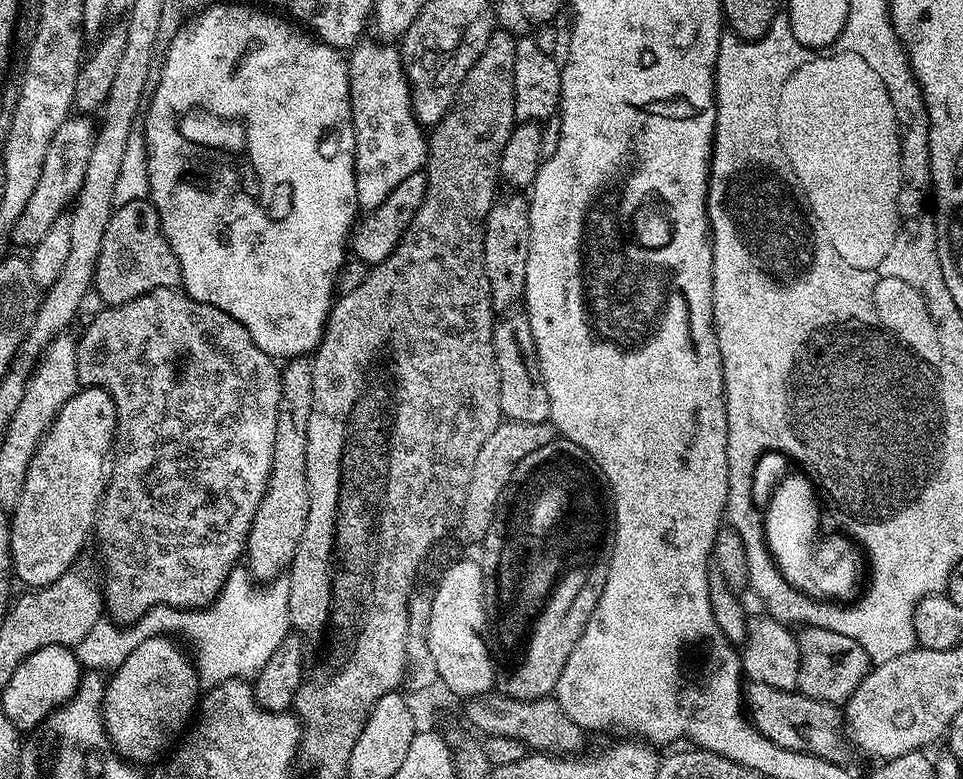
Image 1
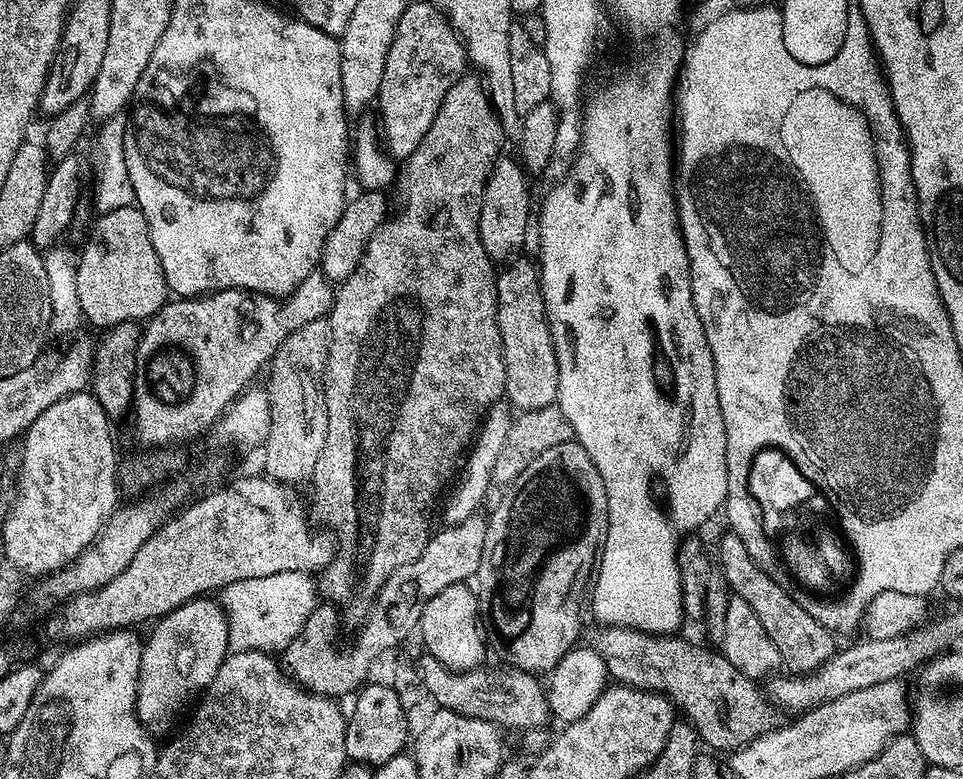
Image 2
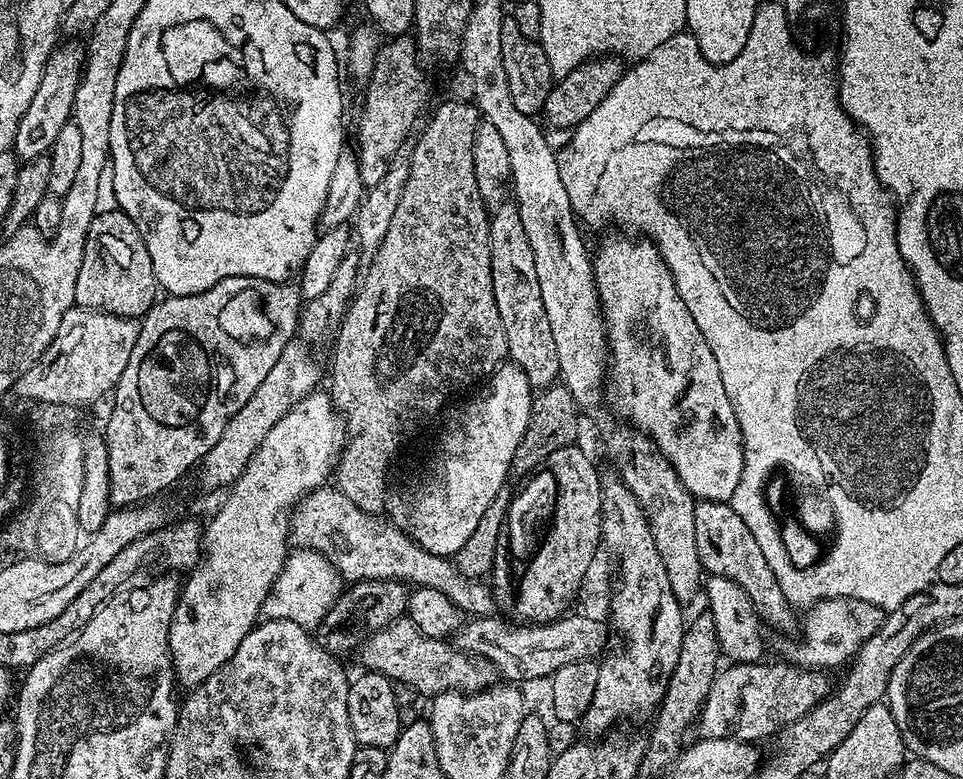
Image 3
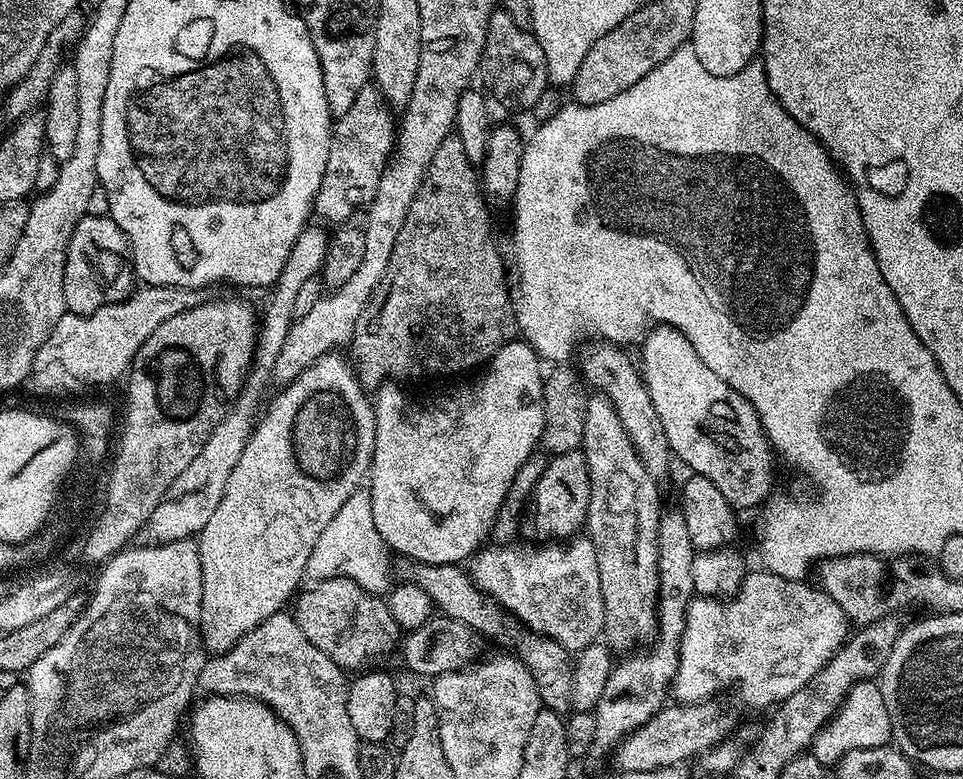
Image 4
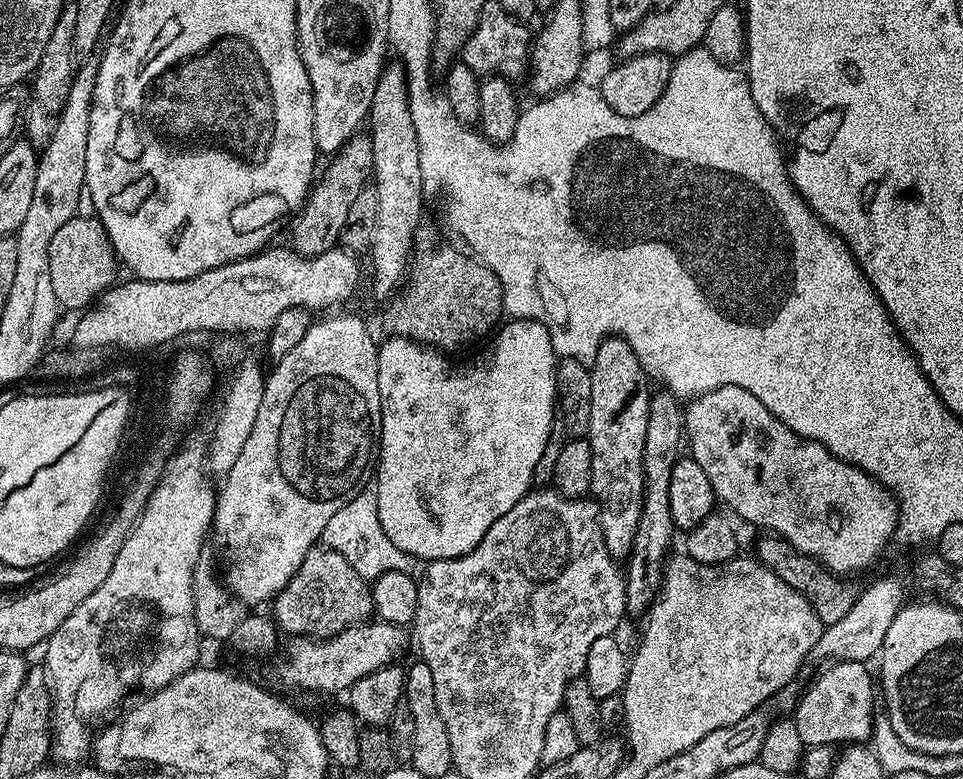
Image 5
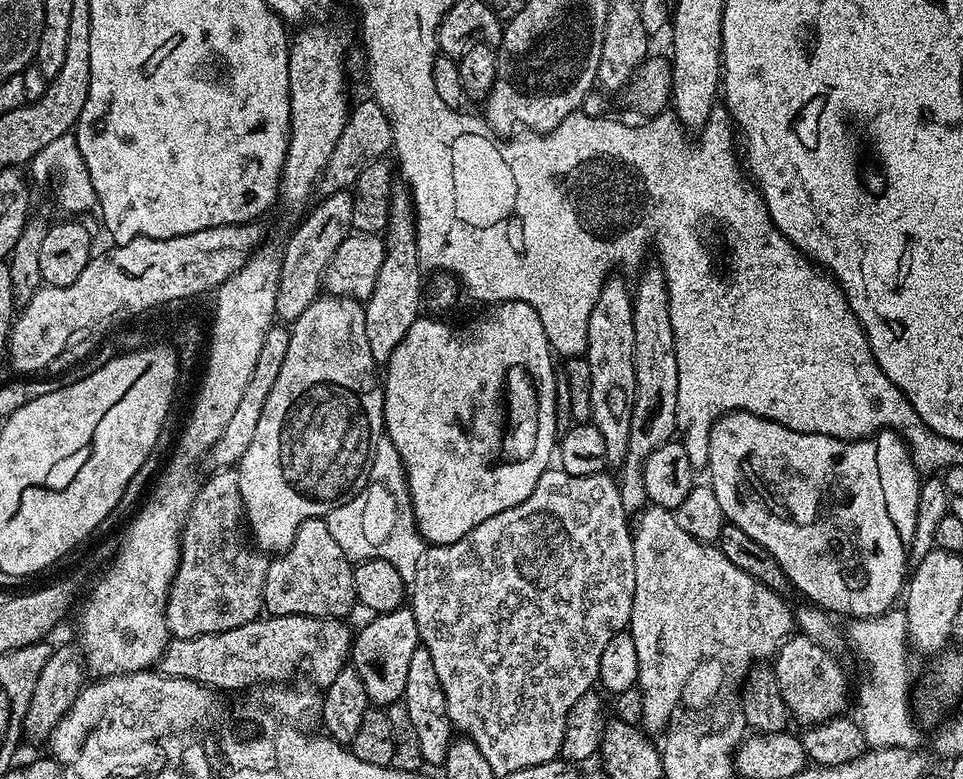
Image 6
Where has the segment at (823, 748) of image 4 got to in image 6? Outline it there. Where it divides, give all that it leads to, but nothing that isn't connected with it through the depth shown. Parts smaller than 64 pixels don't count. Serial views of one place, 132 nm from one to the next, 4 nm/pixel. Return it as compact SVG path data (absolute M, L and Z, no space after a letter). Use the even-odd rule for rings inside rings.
M793 634L784 641L774 657L774 671L778 678L778 690L782 690L782 698L786 702L789 713L801 720L801 725L821 724L835 716L845 715L848 709L848 676L837 657L818 646L803 634Z

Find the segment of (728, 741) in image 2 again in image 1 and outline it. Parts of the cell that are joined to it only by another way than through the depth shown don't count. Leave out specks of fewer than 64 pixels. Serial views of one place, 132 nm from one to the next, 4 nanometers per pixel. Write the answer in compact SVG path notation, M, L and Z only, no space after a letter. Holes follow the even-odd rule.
M751 682L746 688L746 712L756 729L780 748L809 751L833 762L841 759L840 747L846 744L846 736L842 731L842 712L837 705L803 696L799 690L783 692L766 686L766 682Z

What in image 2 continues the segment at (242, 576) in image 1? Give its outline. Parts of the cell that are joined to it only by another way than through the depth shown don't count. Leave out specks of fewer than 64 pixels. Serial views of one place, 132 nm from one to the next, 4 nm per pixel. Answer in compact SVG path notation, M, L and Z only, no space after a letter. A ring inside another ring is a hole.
M283 572L269 574L266 578L246 578L242 582L234 582L219 593L218 603L228 618L228 647L234 652L266 652L279 653L306 626L306 618L318 603L318 584L309 573Z

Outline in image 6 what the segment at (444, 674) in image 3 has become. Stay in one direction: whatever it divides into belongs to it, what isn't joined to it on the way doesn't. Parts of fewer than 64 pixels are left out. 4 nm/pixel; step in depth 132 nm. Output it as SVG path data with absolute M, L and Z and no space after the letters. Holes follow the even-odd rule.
M327 519L302 522L302 526L298 526L298 534L294 534L292 545L273 555L268 566L263 605L267 615L344 618L352 607L357 607L353 561L345 556L342 546L334 542Z

